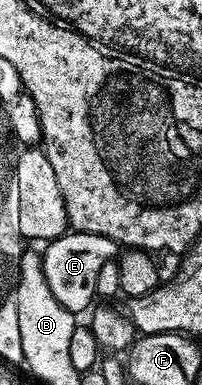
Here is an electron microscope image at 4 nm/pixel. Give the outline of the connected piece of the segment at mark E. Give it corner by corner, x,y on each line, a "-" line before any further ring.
71,231
66,235
50,240
42,248
43,272
49,281
49,289
65,309
72,313
86,312
92,306
91,299
96,298
95,286
97,273
101,273
101,265
112,262
117,255
117,245
109,237
101,237
84,231

